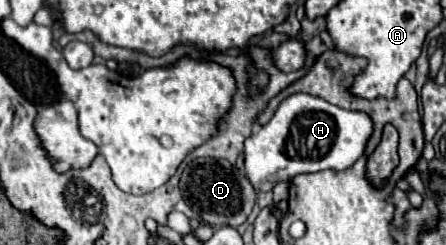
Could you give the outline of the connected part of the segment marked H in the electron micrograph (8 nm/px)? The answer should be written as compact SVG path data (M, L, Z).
M306 93L290 95L278 105L270 123L266 123L258 135L252 135L244 141L246 175L256 191L270 191L278 181L290 181L294 175L300 175L300 173L314 173L322 169L336 169L336 171L348 169L364 155L368 139L372 137L372 131L374 131L374 123L366 113L346 111L320 97L312 97Z

